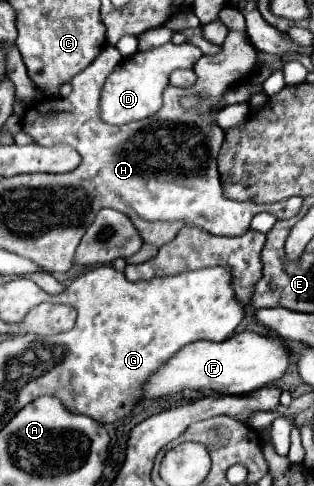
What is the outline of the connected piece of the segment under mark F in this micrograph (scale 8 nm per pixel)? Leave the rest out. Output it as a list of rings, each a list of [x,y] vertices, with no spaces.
[[[240,332],[224,342],[192,342],[178,350],[172,360],[166,360],[142,388],[140,400],[154,400],[174,396],[186,388],[192,392],[216,392],[216,394],[248,394],[274,380],[278,380],[288,368],[288,346],[278,338],[266,338],[254,332]]]

